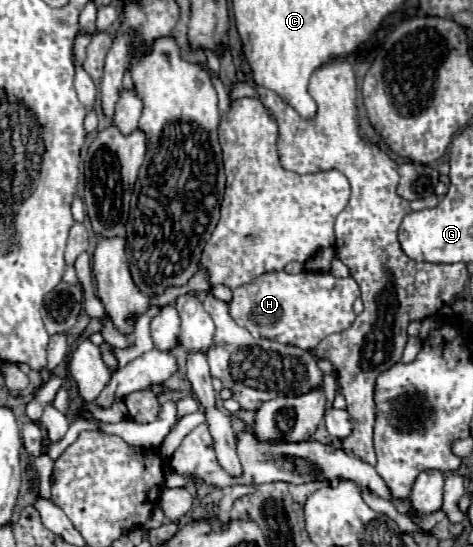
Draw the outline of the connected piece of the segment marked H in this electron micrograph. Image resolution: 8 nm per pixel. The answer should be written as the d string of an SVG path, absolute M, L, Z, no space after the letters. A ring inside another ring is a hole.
M280 270L266 272L252 282L238 286L228 306L236 324L244 326L252 336L314 350L320 340L346 330L354 322L356 314L352 304L358 296L360 292L354 278L336 278L328 272L288 274Z

